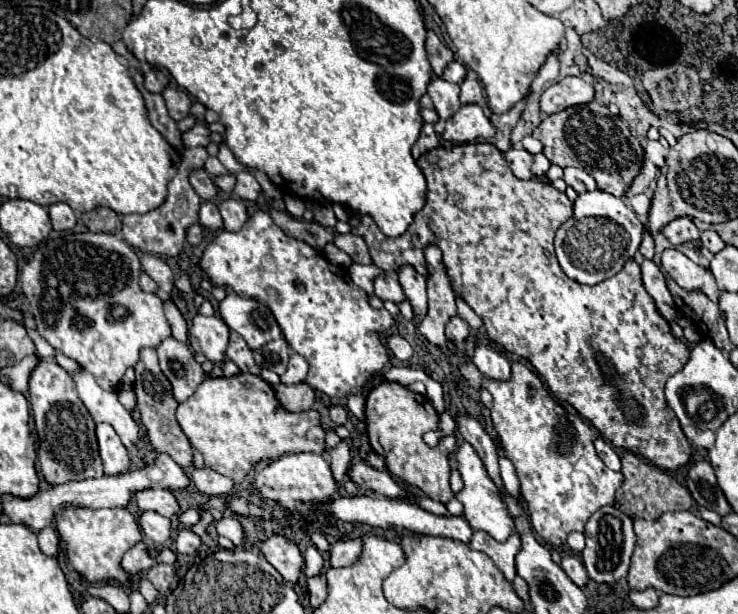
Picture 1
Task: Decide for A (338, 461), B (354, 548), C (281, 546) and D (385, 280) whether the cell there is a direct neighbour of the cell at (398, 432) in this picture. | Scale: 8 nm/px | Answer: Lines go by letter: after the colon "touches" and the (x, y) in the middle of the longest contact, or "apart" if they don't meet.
A: apart
B: apart
C: apart
D: apart

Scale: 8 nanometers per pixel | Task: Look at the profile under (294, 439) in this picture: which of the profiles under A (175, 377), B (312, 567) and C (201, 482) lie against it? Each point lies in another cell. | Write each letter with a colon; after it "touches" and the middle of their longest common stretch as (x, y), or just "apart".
A: touches (193, 392)
B: apart
C: touches (222, 474)

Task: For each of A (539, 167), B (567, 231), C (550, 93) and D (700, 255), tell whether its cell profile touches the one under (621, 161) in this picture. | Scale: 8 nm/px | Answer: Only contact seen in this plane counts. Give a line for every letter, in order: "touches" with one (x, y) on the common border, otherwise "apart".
A: touches (547, 158)
B: touches (608, 192)
C: touches (567, 107)
D: apart

